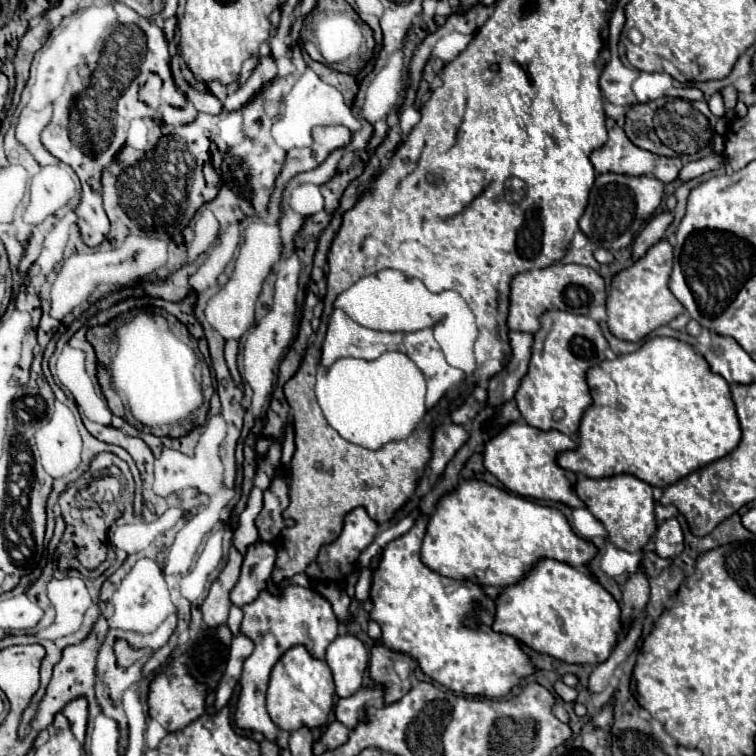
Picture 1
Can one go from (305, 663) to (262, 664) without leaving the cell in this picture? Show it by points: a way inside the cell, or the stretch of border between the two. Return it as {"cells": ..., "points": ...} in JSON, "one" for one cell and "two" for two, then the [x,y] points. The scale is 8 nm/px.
{"cells":"two","points":[[266,704],[265,696],[270,673],[274,665],[280,660],[280,657],[290,647],[302,644],[306,646],[306,649],[314,657],[324,658]]}

